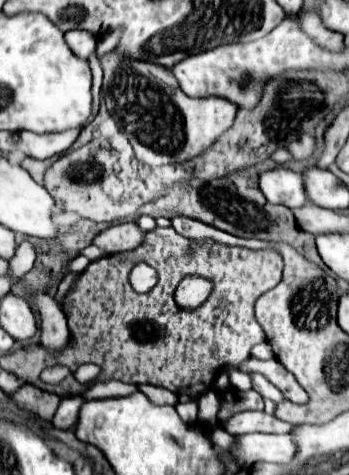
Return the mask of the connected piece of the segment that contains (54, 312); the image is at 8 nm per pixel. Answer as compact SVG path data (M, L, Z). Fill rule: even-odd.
M37 293L33 295L33 301L37 303L41 313L41 345L55 355L63 351L69 343L67 317L59 309L59 305L55 305L55 299L51 295Z

